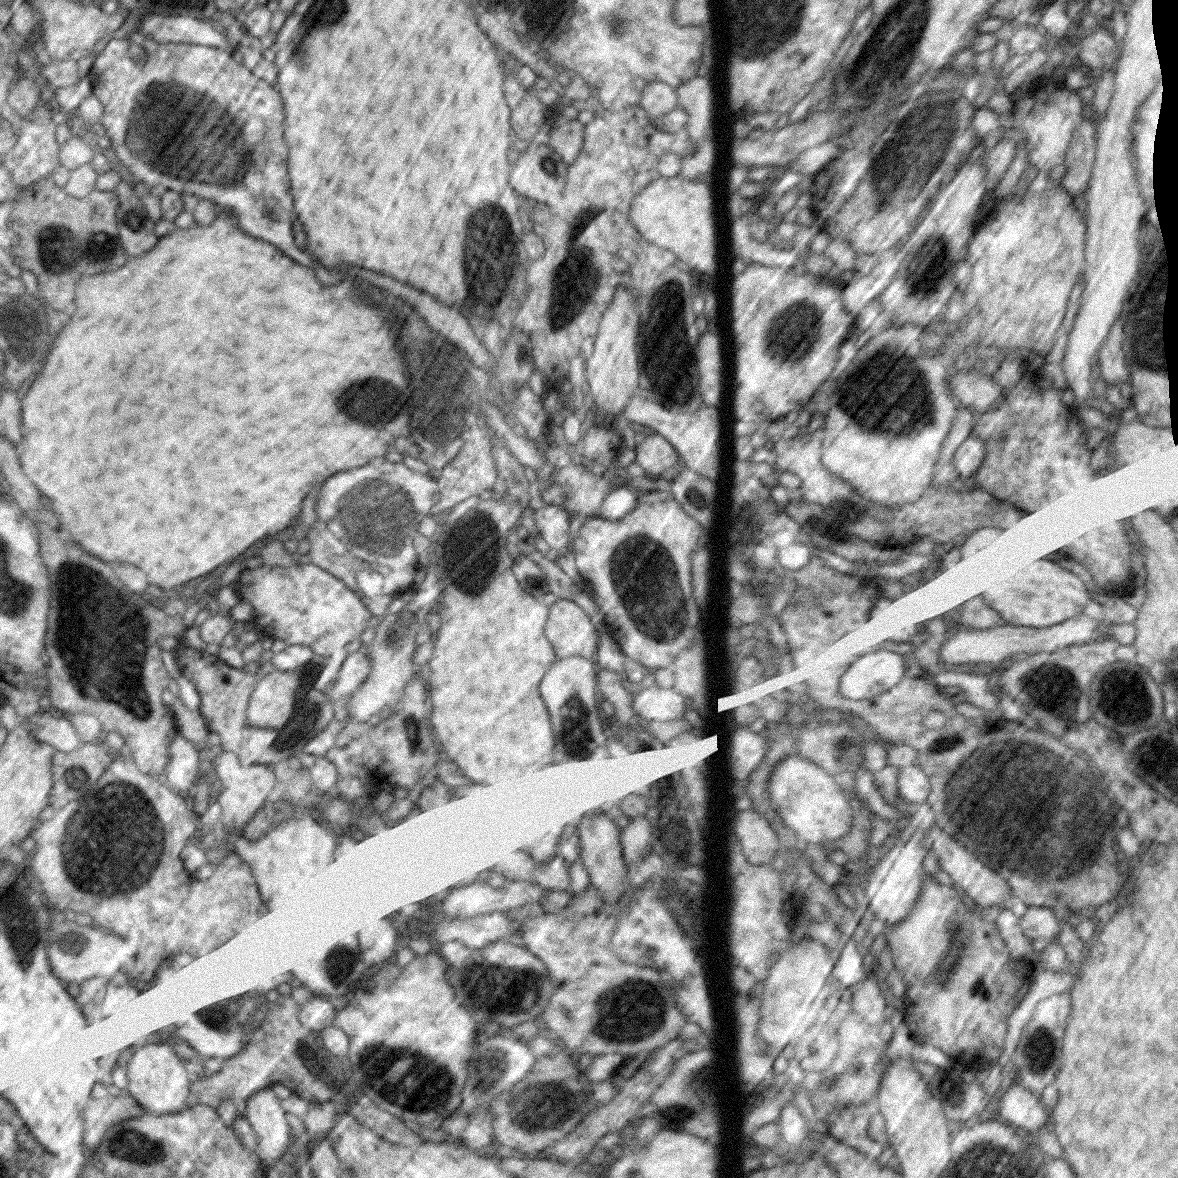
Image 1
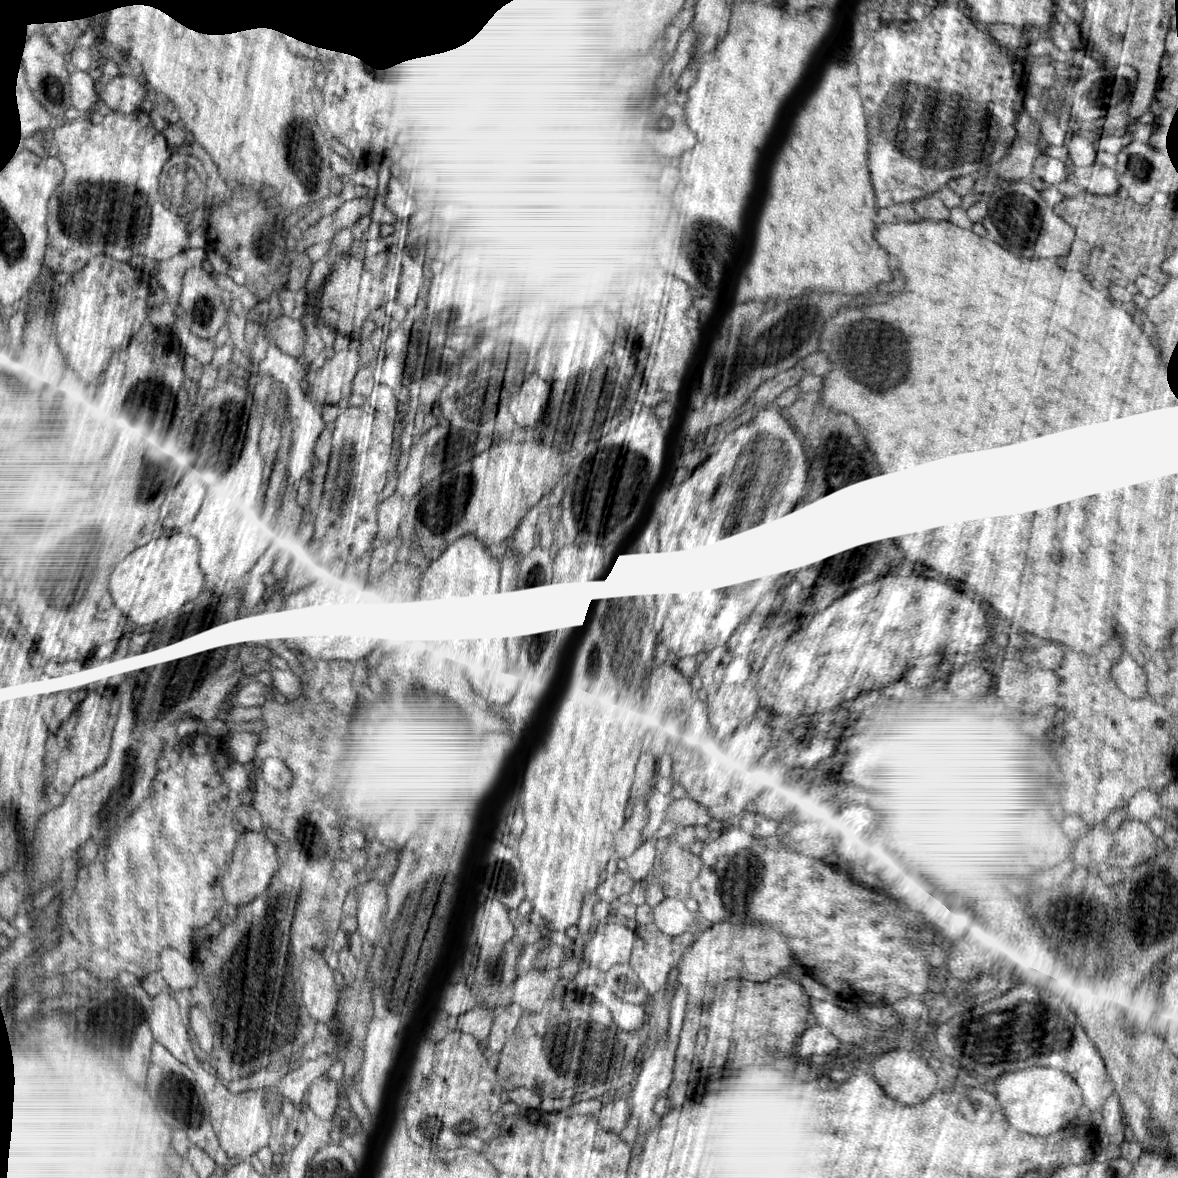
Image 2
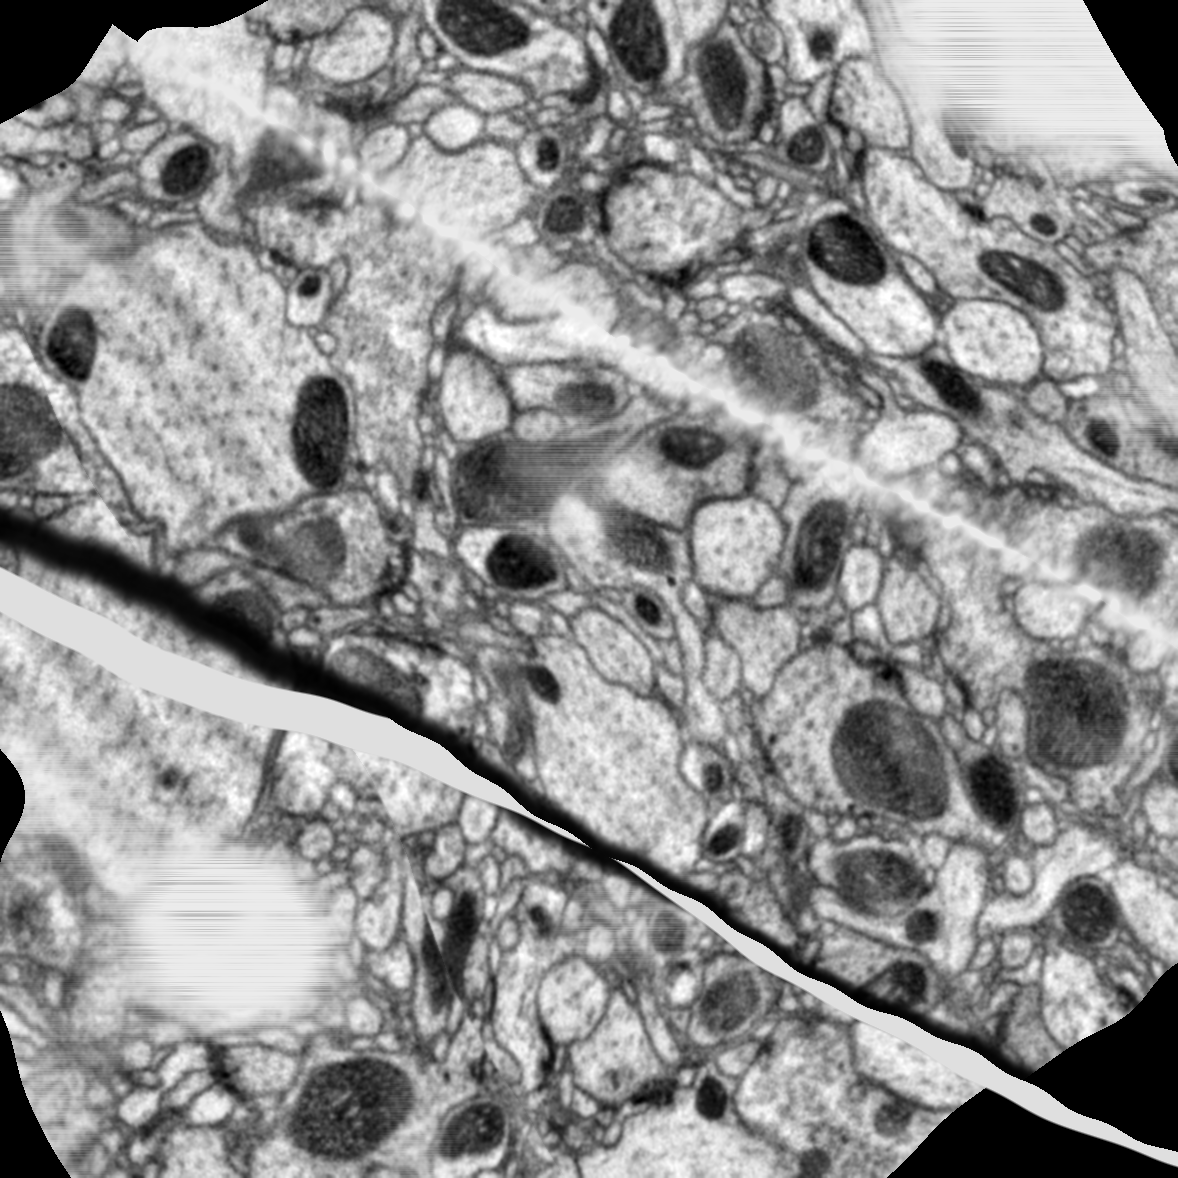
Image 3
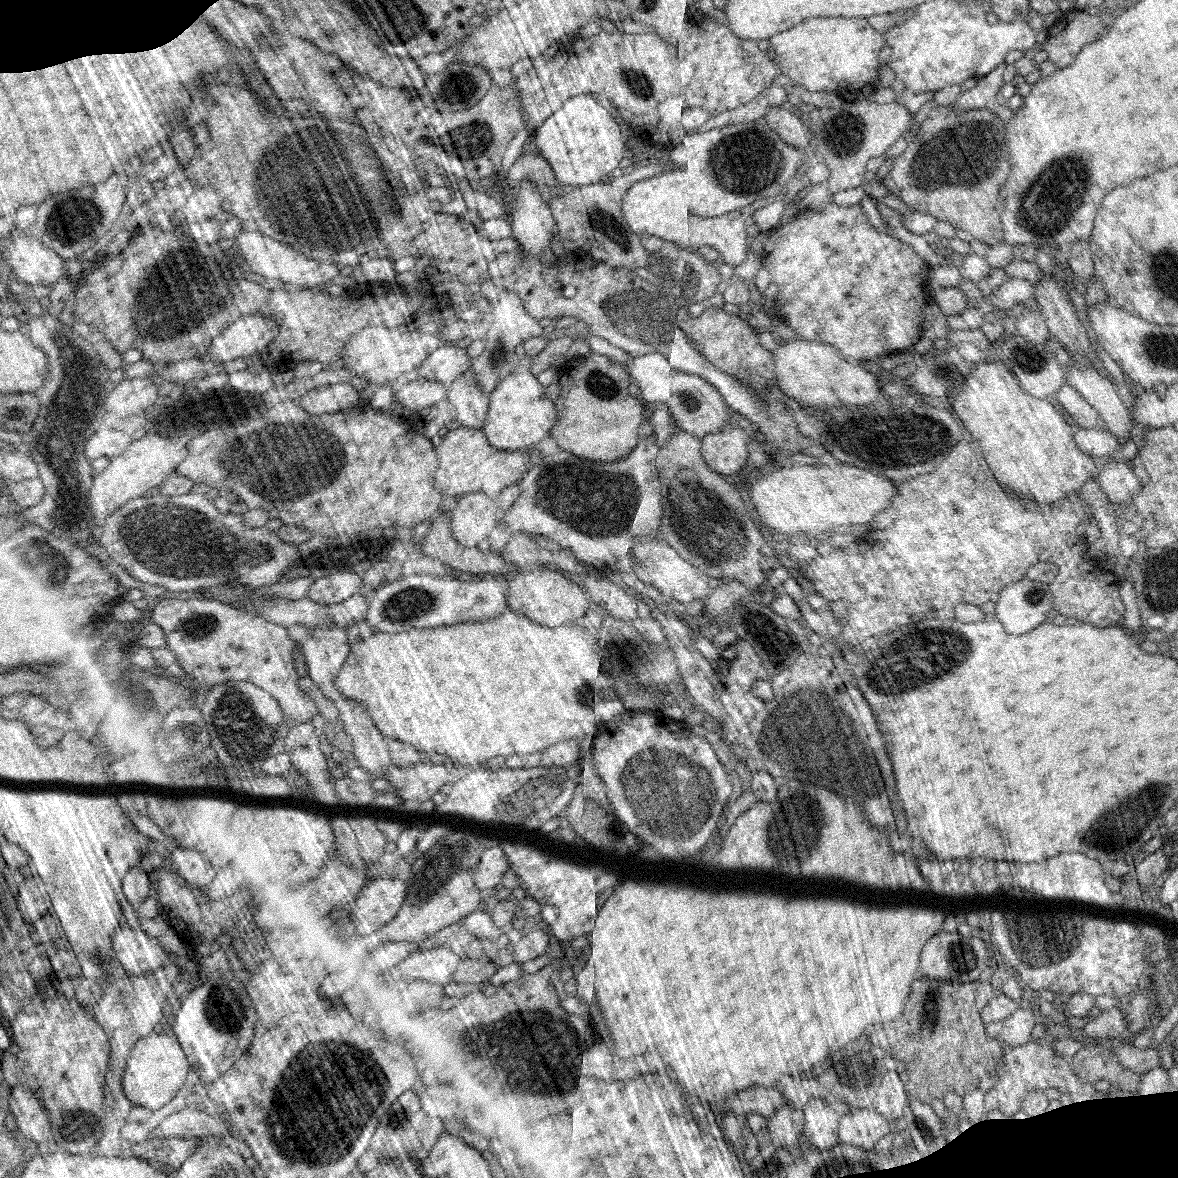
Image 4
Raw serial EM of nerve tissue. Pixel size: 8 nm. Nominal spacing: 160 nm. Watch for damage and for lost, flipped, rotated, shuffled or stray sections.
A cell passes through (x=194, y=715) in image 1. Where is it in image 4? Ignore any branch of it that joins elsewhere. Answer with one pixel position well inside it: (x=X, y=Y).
(x=419, y=997)

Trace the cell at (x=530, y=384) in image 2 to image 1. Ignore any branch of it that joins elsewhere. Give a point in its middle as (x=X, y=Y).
(x=653, y=455)

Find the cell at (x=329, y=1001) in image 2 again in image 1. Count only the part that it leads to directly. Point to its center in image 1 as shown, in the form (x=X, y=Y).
(x=892, y=885)

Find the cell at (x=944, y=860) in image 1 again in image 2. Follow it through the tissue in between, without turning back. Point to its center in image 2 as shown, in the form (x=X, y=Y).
(x=255, y=864)

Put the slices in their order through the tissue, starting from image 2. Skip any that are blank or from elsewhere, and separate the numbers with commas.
2, 3, 4, 1

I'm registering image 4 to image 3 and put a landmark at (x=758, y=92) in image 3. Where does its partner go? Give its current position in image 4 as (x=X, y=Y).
(x=915, y=137)

